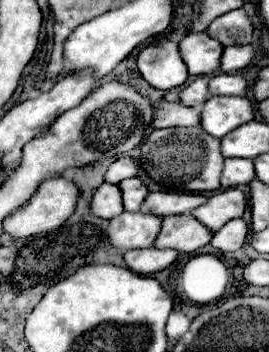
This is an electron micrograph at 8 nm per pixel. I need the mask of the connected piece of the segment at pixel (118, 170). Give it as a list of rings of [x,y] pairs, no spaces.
[[[124,156],[116,162],[110,164],[106,176],[104,176],[104,182],[110,182],[110,184],[118,184],[120,180],[126,180],[126,178],[132,178],[132,176],[138,176],[140,168],[136,164],[136,160],[132,160],[130,156]]]

